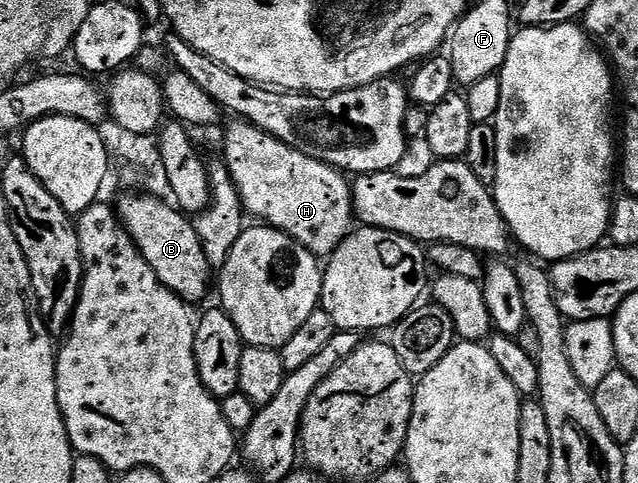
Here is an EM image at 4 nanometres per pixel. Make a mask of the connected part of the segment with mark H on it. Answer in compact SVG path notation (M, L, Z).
M233 120L225 130L223 161L241 197L244 213L258 223L272 226L274 230L282 230L298 244L307 247L311 253L318 256L333 254L335 248L339 248L341 241L354 229L353 187L350 179L342 171L283 144L259 127L246 121Z

